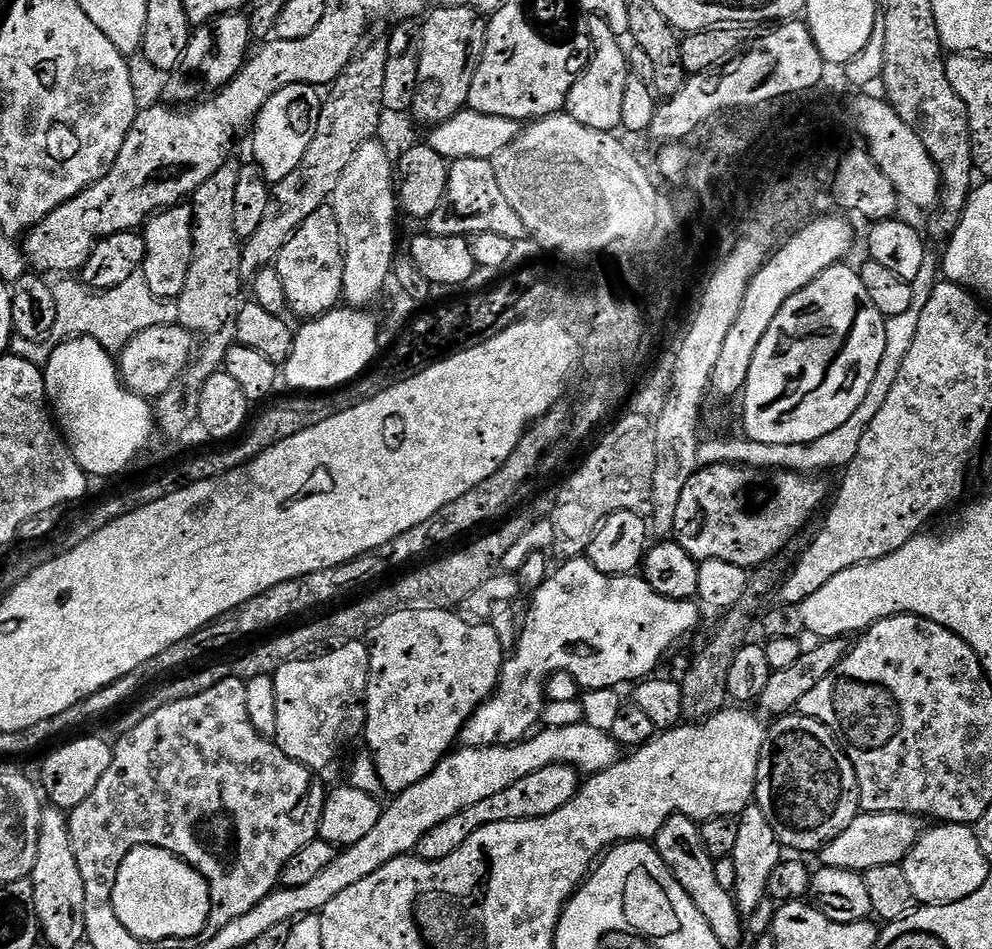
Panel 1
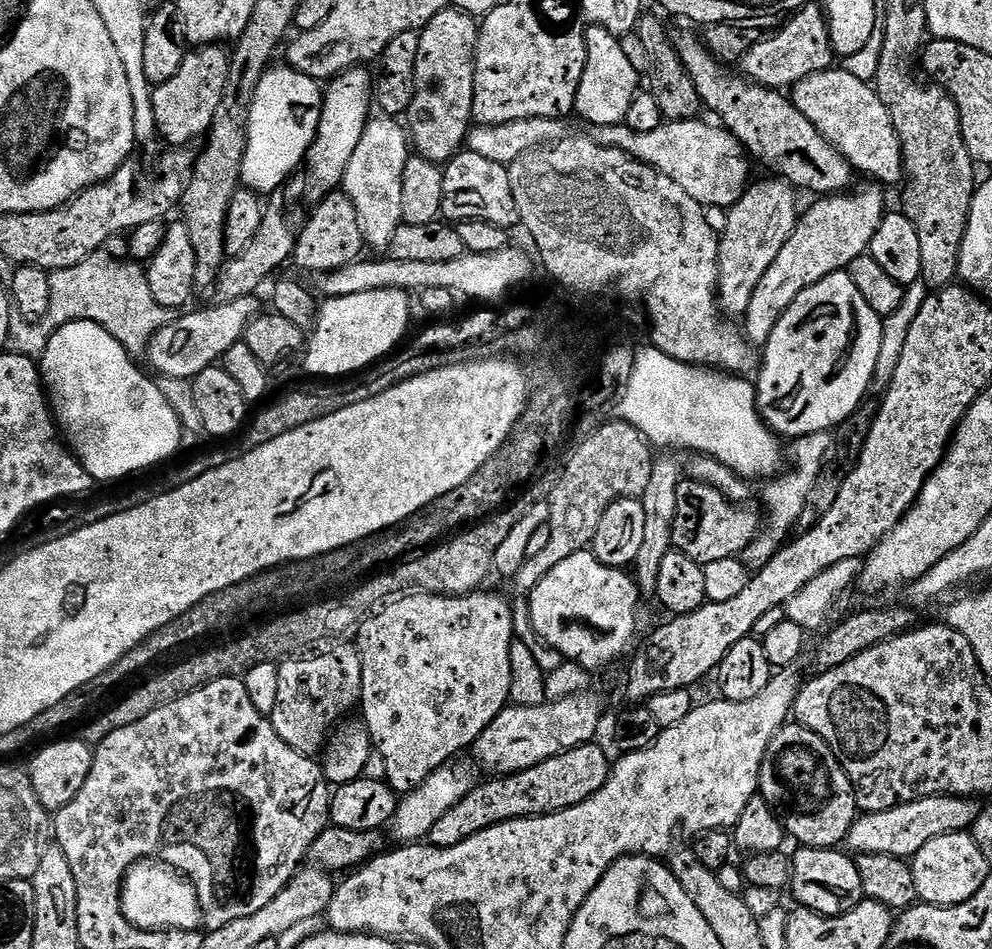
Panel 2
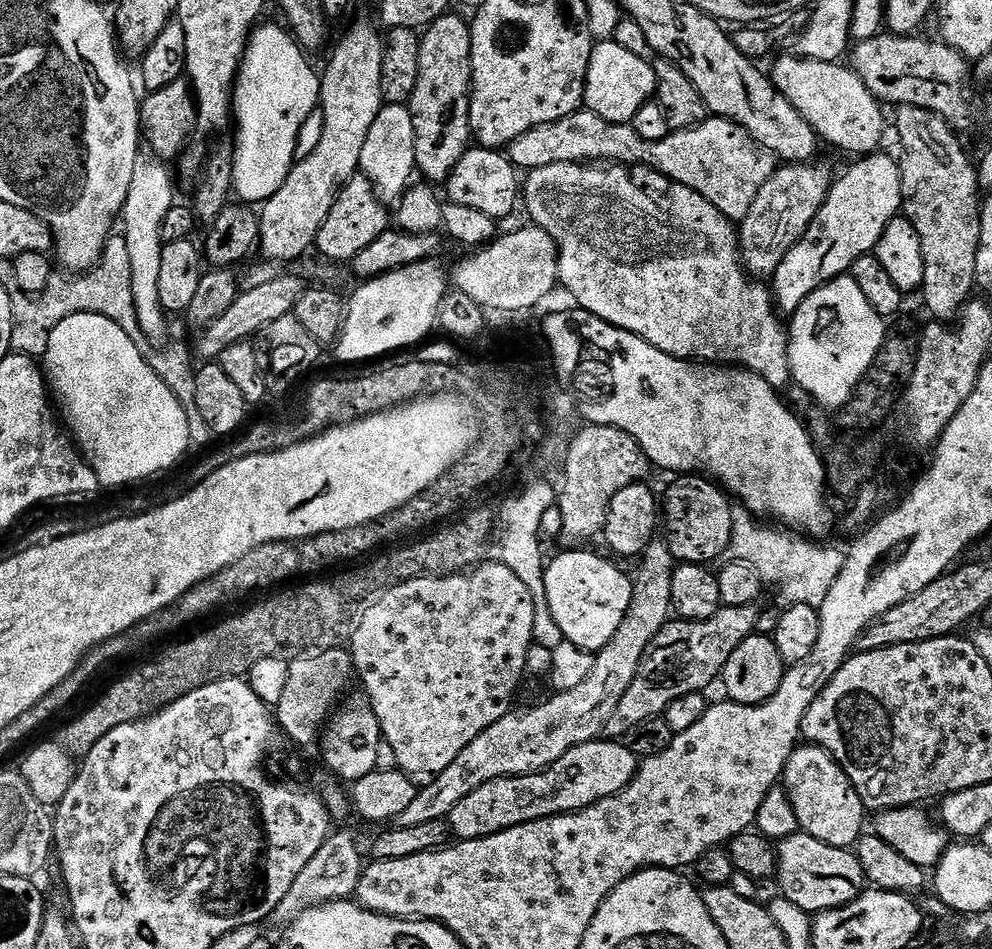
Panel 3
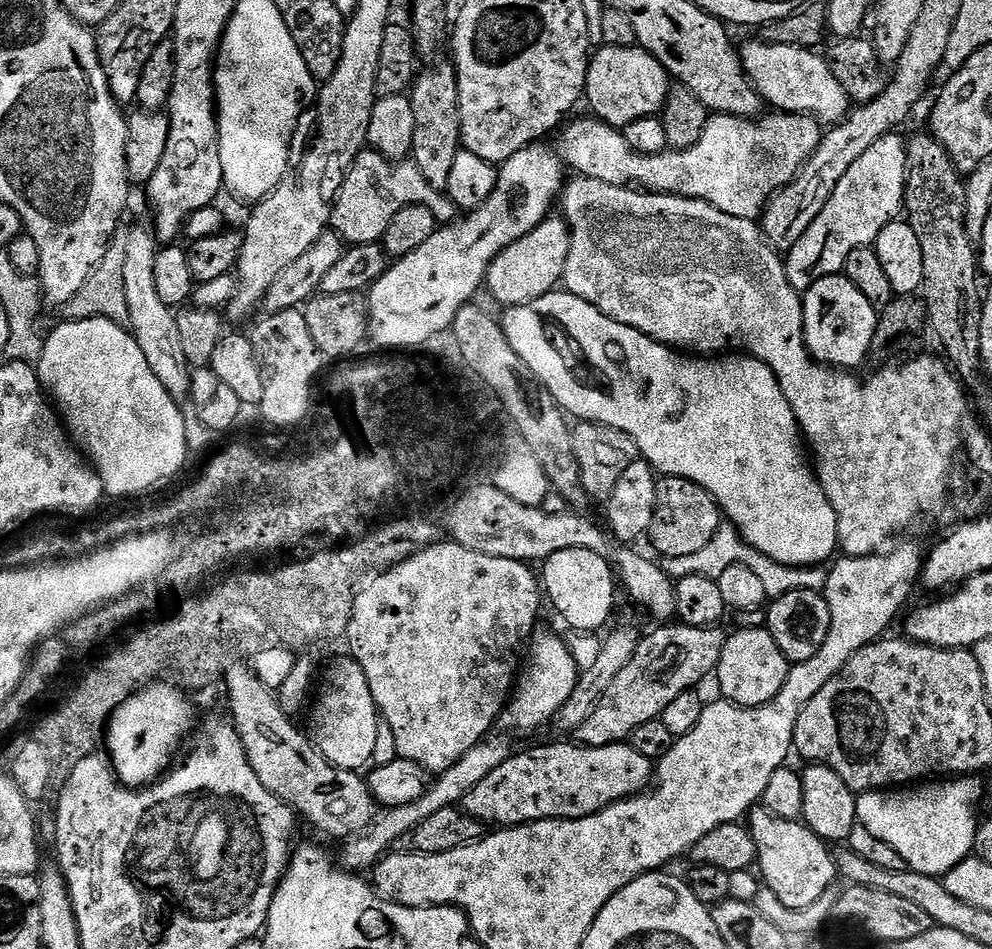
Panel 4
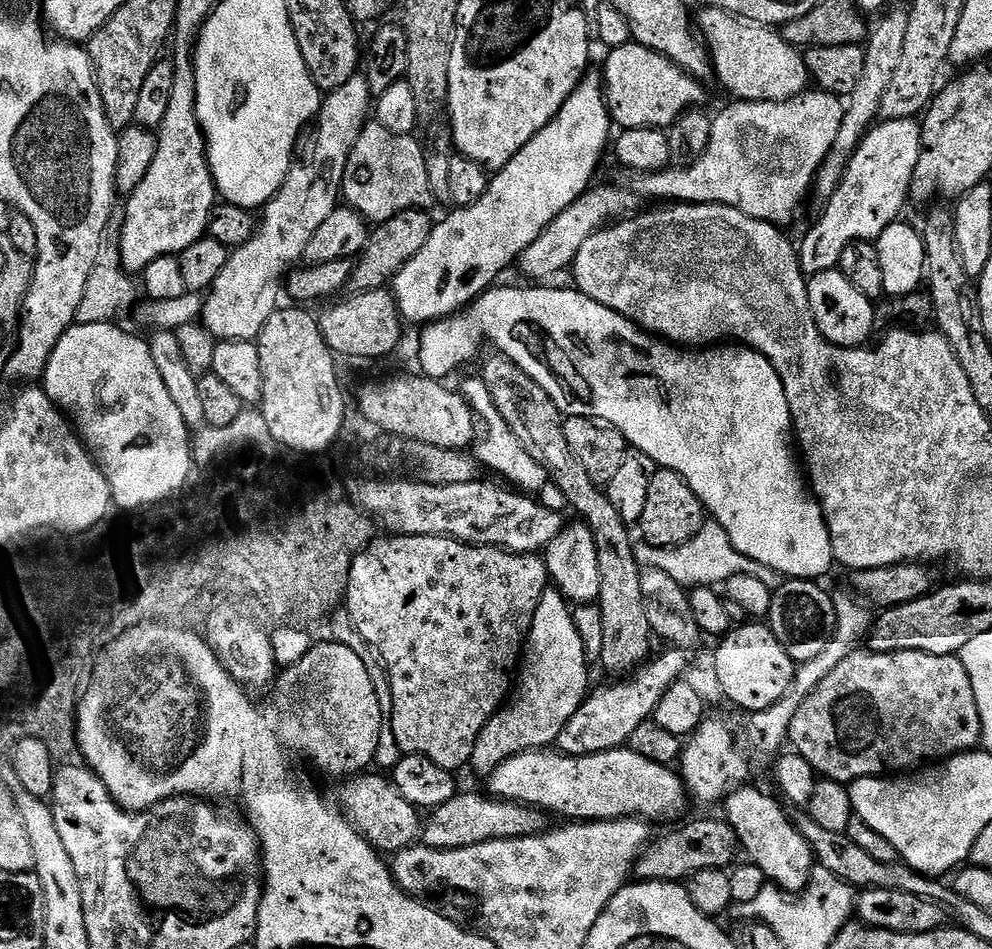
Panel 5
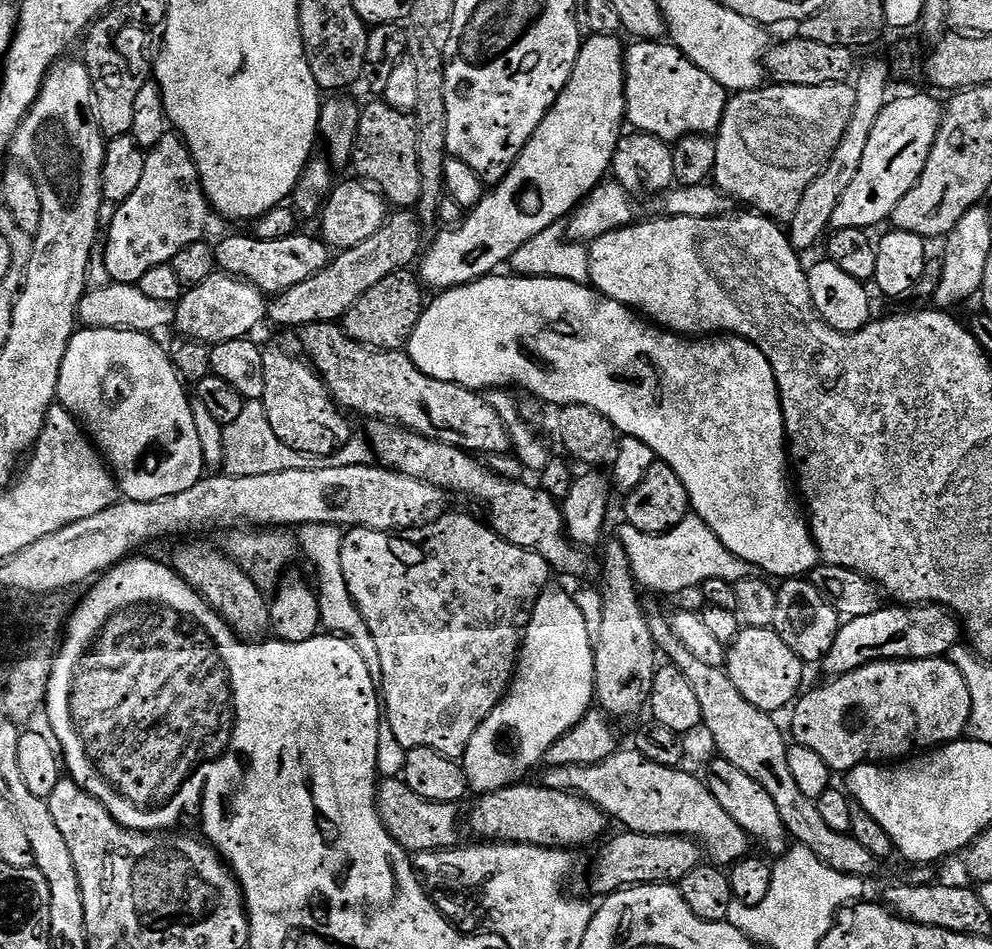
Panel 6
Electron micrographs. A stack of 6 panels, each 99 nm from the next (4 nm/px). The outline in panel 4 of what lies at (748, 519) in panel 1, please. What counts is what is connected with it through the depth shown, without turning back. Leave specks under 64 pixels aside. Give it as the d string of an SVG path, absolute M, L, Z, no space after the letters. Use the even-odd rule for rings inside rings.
M664 476L657 479L654 522L650 533L653 553L661 552L661 557L670 559L695 554L702 547L709 545L721 521L722 513L715 498L702 486L681 476Z

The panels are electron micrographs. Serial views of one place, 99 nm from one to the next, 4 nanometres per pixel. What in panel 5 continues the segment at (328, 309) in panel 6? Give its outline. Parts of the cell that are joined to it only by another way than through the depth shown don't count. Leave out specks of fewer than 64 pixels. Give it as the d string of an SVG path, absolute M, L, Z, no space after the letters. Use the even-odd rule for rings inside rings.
M422 208L402 210L402 214L394 214L394 218L371 229L368 244L355 261L352 270L350 288L353 293L369 292L391 285L395 281L402 266L406 266L406 262L410 262L410 258L414 258L414 254L418 254L418 250L422 250L422 246L426 246L427 240L430 239L434 220L428 215Z

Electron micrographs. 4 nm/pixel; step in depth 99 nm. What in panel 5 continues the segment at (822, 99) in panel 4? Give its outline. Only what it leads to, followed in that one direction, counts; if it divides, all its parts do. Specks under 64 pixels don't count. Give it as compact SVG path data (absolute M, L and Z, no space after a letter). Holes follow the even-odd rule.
M701 7L694 24L712 57L715 77L737 101L789 100L809 87L801 49L792 48L775 27L735 16L721 8Z

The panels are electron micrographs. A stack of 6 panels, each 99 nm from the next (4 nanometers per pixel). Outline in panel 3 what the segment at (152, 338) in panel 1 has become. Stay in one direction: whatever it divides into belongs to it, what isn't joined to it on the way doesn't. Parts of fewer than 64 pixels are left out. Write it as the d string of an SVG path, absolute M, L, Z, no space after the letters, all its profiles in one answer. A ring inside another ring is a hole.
M285 274L275 278L274 282L265 282L252 290L243 290L237 295L234 306L226 310L222 318L215 320L211 326L199 333L200 341L196 344L196 352L204 362L212 362L220 357L226 346L234 346L238 342L255 337L261 328L265 328L274 318L293 315L297 301L306 291L305 281L295 274Z

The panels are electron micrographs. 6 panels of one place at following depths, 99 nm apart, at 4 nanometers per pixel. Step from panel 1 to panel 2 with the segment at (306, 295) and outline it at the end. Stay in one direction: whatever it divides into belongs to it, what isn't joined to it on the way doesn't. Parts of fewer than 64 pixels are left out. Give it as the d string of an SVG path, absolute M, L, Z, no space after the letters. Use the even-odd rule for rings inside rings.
M337 190L328 193L313 208L316 209L313 210L312 217L305 222L304 229L302 227L299 229L294 264L304 272L325 274L359 261L362 256L360 251L365 251L366 245L354 202L342 190Z

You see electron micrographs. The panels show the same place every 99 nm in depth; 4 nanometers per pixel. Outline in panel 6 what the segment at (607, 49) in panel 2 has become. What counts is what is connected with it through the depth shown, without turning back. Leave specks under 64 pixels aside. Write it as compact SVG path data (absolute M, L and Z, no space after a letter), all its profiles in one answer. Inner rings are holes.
M641 40L627 45L624 54L624 73L626 73L626 108L627 123L635 131L645 132L647 136L656 136L659 140L675 142L690 134L712 134L717 131L724 117L724 111L730 99L728 89L722 87L706 70L698 70L694 62L690 62L676 49L671 42L660 40Z

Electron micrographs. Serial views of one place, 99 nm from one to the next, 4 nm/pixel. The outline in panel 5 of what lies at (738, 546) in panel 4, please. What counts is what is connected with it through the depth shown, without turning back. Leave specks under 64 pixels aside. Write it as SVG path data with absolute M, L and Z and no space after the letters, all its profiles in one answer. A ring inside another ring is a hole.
M705 521L701 531L692 539L679 544L678 547L653 548L652 545L640 544L636 547L636 557L642 568L664 570L685 588L715 587L726 584L734 574L751 574L759 578L770 589L777 589L782 583L780 574L768 566L747 558L730 542L730 536L722 529L720 523Z

